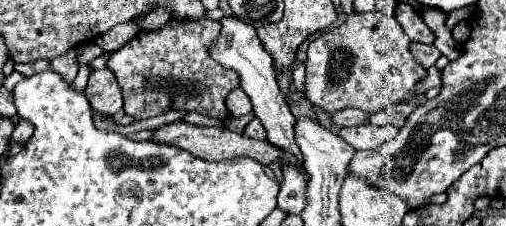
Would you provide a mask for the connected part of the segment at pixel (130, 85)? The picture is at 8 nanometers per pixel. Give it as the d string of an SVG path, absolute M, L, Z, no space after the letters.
M169 20L161 30L141 30L121 50L113 52L107 68L113 70L123 90L125 114L143 120L167 110L187 110L225 120L229 116L225 98L239 86L239 76L209 58L207 50L213 42L213 34L219 34L217 20Z

